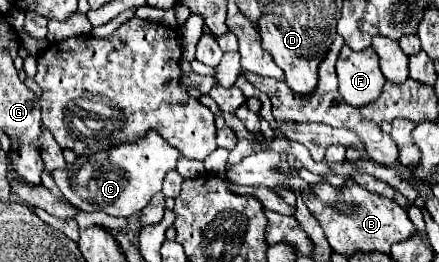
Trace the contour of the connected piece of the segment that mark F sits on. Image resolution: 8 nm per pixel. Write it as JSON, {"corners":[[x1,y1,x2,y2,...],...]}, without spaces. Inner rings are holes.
{"corners":[[343,46,337,58,337,76,343,100,355,108,367,106,379,98,385,84,373,48,355,52,349,46]]}

